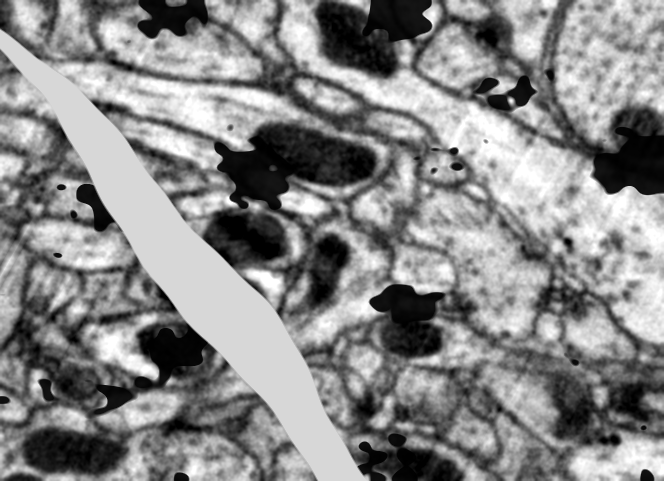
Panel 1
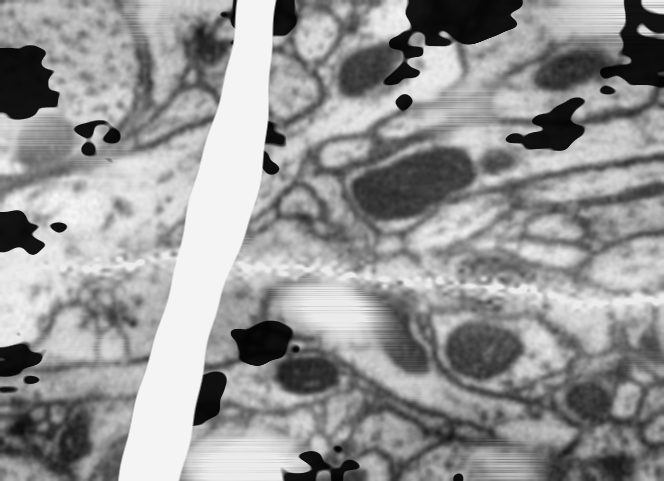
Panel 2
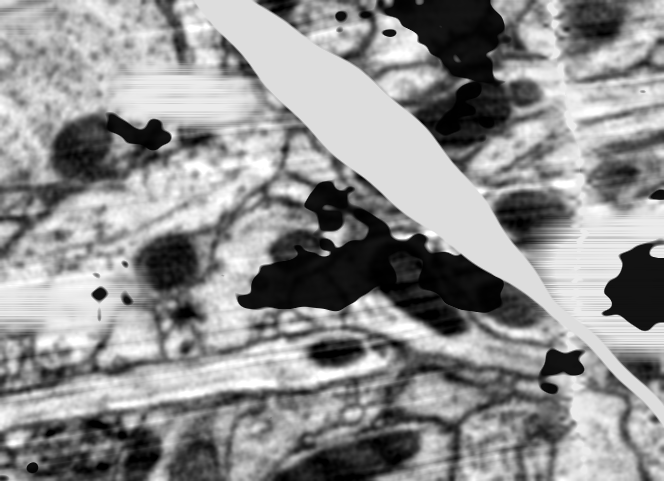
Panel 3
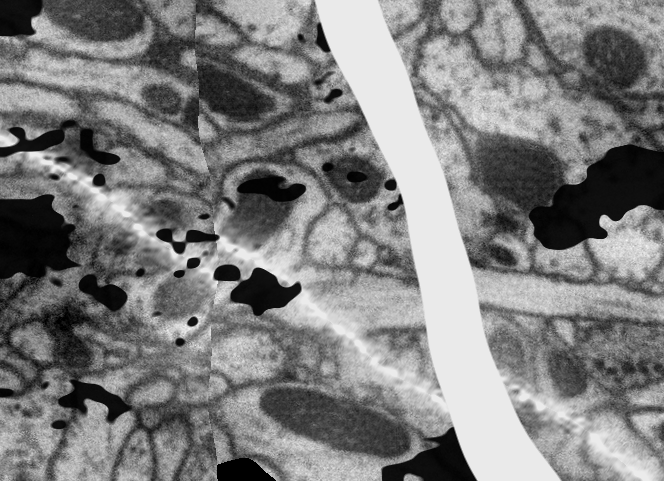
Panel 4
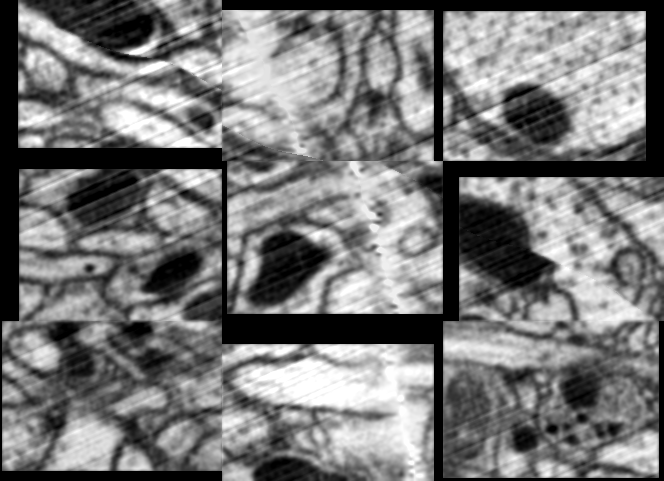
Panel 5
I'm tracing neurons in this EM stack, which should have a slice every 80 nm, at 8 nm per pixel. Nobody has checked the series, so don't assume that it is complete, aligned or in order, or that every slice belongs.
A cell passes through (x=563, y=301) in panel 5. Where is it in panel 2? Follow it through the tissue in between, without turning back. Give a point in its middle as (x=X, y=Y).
(x=72, y=339)

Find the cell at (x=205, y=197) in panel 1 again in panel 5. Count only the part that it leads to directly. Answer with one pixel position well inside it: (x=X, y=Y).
(x=120, y=241)

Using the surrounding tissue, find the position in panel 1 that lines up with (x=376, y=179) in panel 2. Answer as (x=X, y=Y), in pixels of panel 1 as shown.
(x=343, y=148)

